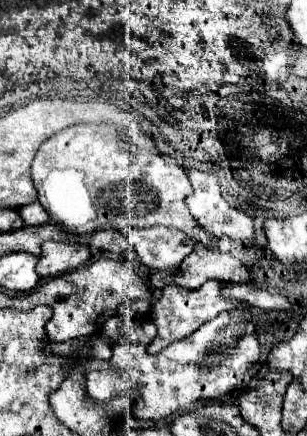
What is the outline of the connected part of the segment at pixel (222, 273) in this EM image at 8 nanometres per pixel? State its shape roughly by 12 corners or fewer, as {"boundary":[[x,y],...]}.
{"boundary":[[196,246],[182,262],[182,286],[234,282],[232,254]]}

